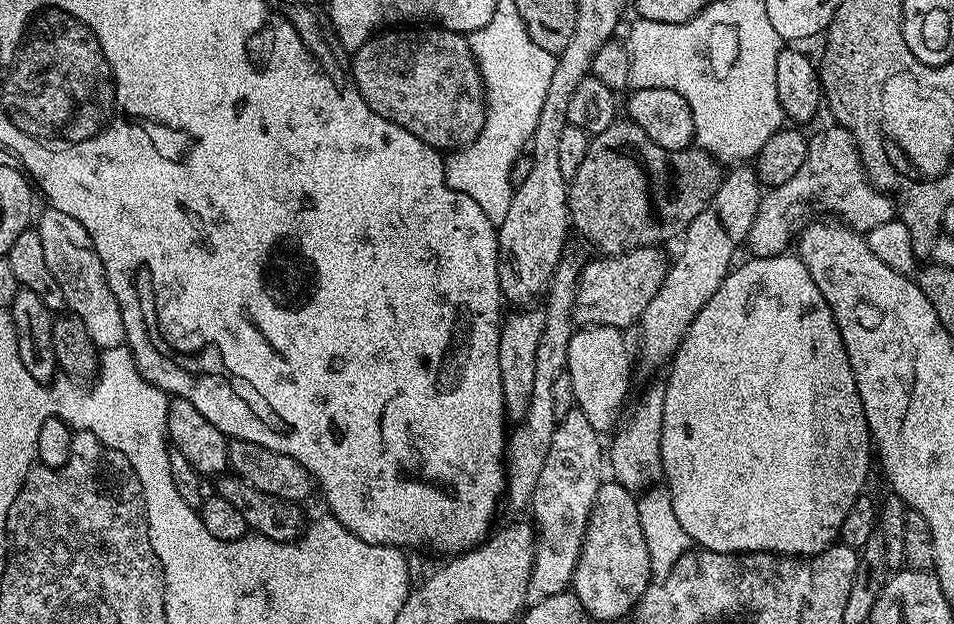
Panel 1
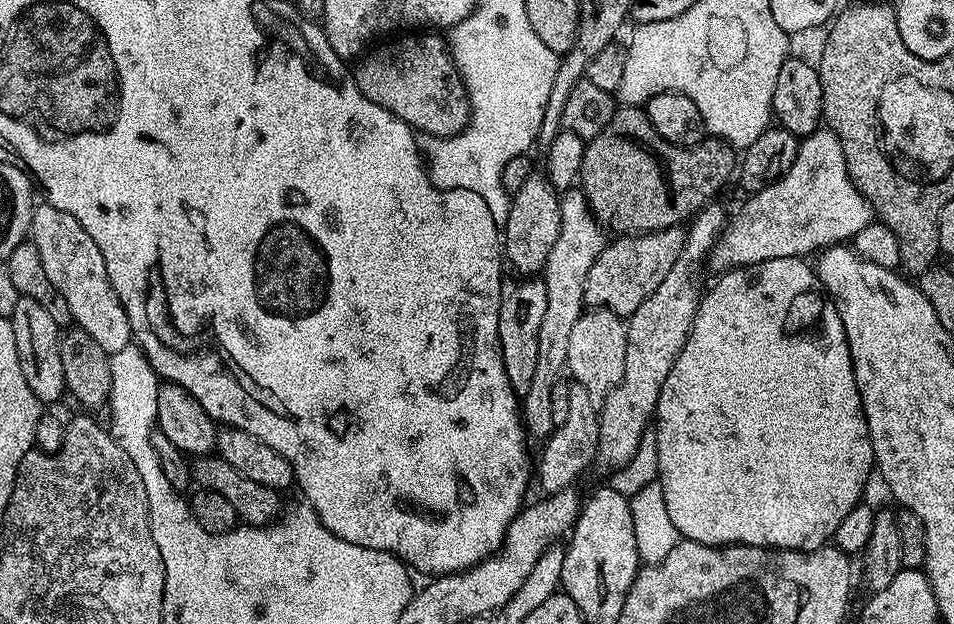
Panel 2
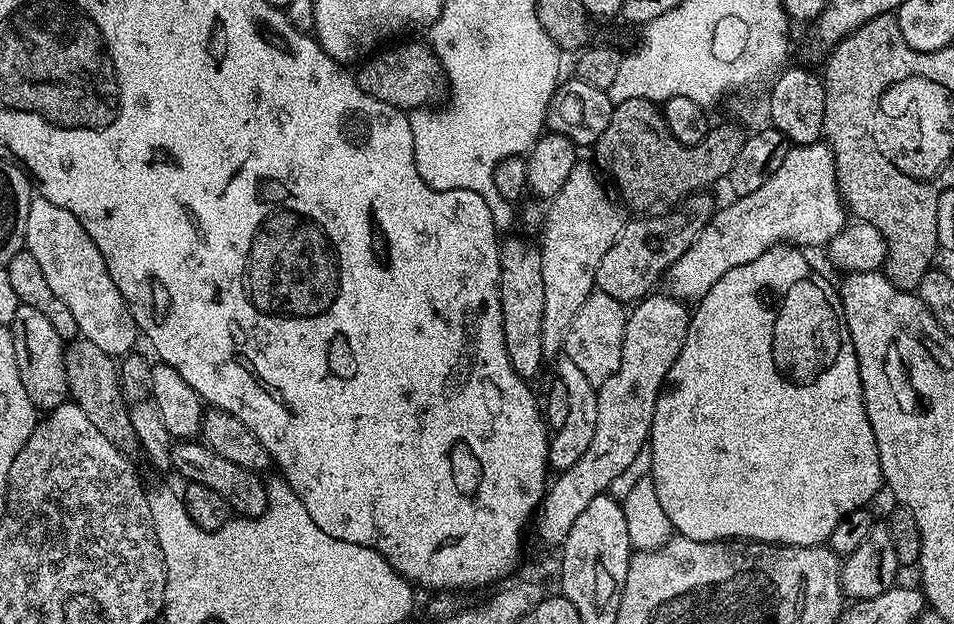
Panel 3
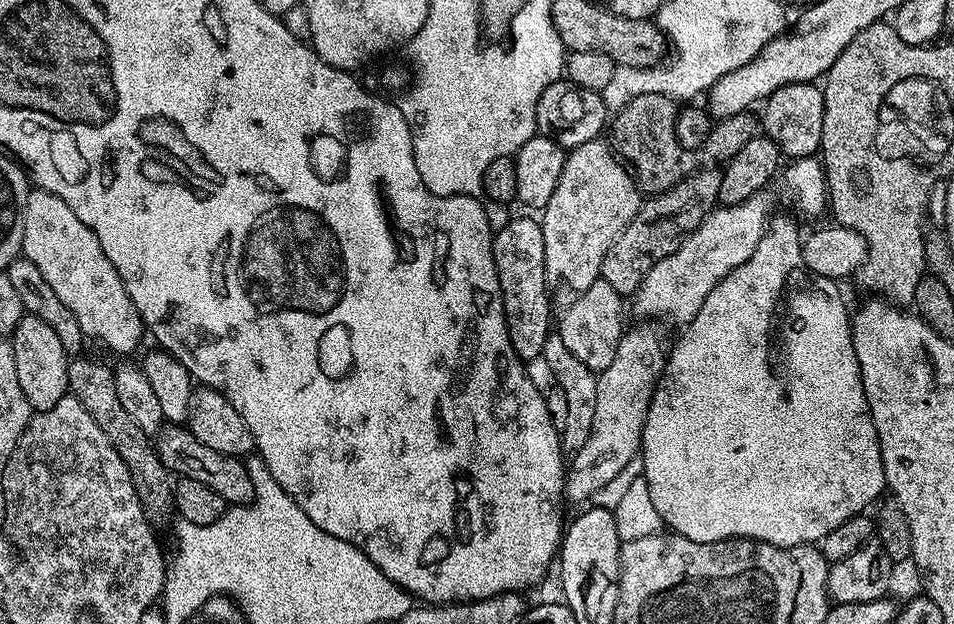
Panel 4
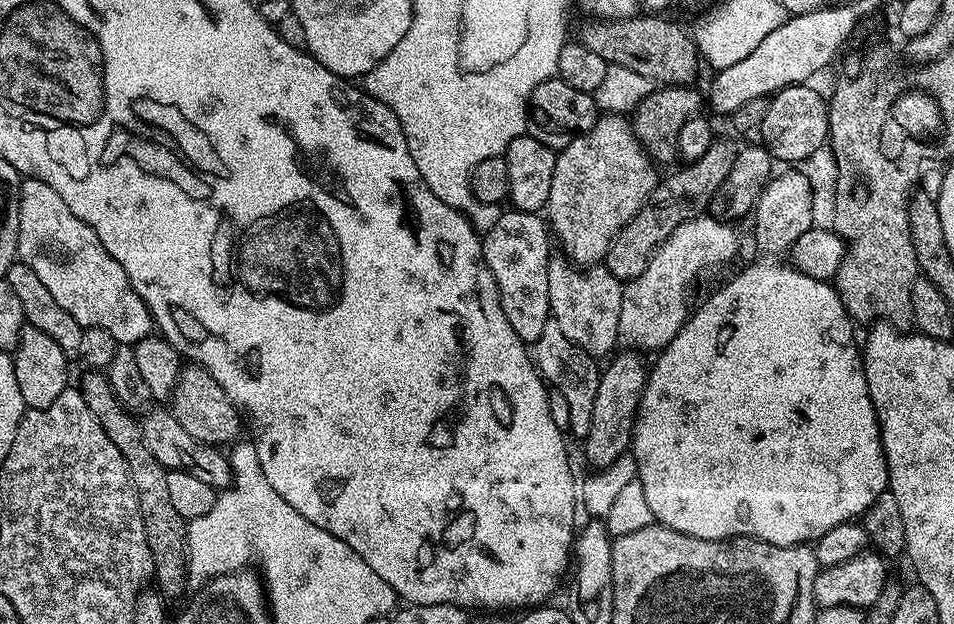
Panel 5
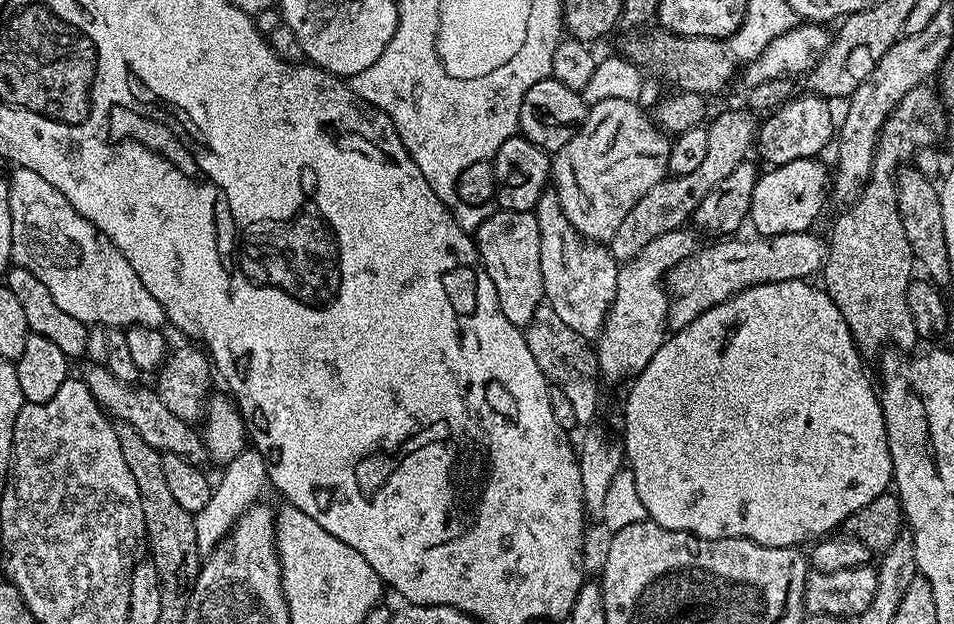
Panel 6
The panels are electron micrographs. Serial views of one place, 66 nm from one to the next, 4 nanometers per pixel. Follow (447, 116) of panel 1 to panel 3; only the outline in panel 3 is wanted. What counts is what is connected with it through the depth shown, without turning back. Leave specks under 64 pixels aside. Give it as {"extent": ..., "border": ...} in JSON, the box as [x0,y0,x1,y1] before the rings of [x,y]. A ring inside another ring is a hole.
{"extent":[354,42,446,110],"border":[[[404,42],[393,43],[388,46],[393,46],[393,48],[385,47],[380,50],[385,50],[385,52],[377,51],[375,54],[369,55],[359,65],[361,68],[355,69],[354,75],[361,92],[370,94],[390,106],[405,110],[431,105],[433,103],[431,100],[438,99],[440,95],[443,97],[446,92],[444,72],[440,68],[438,58],[432,53],[432,49],[427,43],[400,43]]]}

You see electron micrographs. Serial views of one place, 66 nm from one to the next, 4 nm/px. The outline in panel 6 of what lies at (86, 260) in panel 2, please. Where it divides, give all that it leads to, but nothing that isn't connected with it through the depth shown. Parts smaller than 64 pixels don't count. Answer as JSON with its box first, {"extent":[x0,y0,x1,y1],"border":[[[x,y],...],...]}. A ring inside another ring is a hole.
{"extent":[8,167,166,330],"border":[[[13,167],[8,176],[8,197],[10,198],[10,230],[12,231],[12,264],[18,268],[30,270],[46,290],[50,290],[54,302],[58,302],[58,307],[66,310],[66,314],[71,314],[78,318],[78,322],[89,326],[95,324],[105,324],[108,330],[127,330],[133,326],[137,328],[160,328],[165,323],[166,317],[158,298],[146,290],[142,278],[134,274],[134,266],[126,262],[122,250],[106,238],[106,234],[99,232],[97,228],[42,174],[34,174],[34,170]]]}

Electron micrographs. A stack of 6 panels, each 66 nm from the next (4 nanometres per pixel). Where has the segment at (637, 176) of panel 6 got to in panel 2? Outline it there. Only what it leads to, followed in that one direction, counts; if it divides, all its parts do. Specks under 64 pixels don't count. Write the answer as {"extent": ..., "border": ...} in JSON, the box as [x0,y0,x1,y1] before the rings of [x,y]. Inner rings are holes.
{"extent":[522,190,605,441],"border":[[[579,190],[563,193],[560,196],[560,233],[550,249],[542,273],[546,286],[546,314],[542,318],[542,327],[538,330],[538,359],[534,379],[530,381],[530,390],[526,390],[522,398],[524,430],[533,441],[547,440],[556,427],[550,411],[552,391],[554,386],[565,379],[570,354],[570,334],[574,330],[574,322],[578,322],[580,315],[586,311],[586,274],[590,274],[590,266],[594,266],[598,254],[602,254],[605,243],[605,229],[589,210],[584,193]]]}

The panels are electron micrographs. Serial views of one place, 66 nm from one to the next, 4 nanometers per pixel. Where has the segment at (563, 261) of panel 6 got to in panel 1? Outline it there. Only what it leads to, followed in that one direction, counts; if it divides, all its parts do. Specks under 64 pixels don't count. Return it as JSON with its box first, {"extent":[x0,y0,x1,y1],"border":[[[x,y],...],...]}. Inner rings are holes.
{"extent":[566,324,632,434],"border":[[[593,324],[573,331],[570,338],[566,374],[572,379],[574,404],[586,414],[590,426],[601,434],[611,433],[617,427],[628,387],[632,384],[632,360],[628,357],[624,336],[625,333],[614,326]]]}

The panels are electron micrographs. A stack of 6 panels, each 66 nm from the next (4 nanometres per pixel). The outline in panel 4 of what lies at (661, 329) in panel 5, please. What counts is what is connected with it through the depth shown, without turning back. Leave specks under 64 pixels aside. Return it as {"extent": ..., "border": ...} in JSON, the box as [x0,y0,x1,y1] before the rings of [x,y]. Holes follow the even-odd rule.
{"extent":[636,190,776,326],"border":[[[765,190],[746,198],[746,202],[718,206],[701,224],[694,228],[680,243],[678,250],[662,262],[658,262],[646,274],[643,282],[636,287],[637,317],[651,318],[656,322],[667,322],[669,325],[683,326],[689,324],[702,310],[702,302],[706,302],[706,294],[730,274],[730,270],[738,270],[750,254],[754,254],[754,246],[762,238],[773,215],[772,207],[776,200],[771,191]]]}

